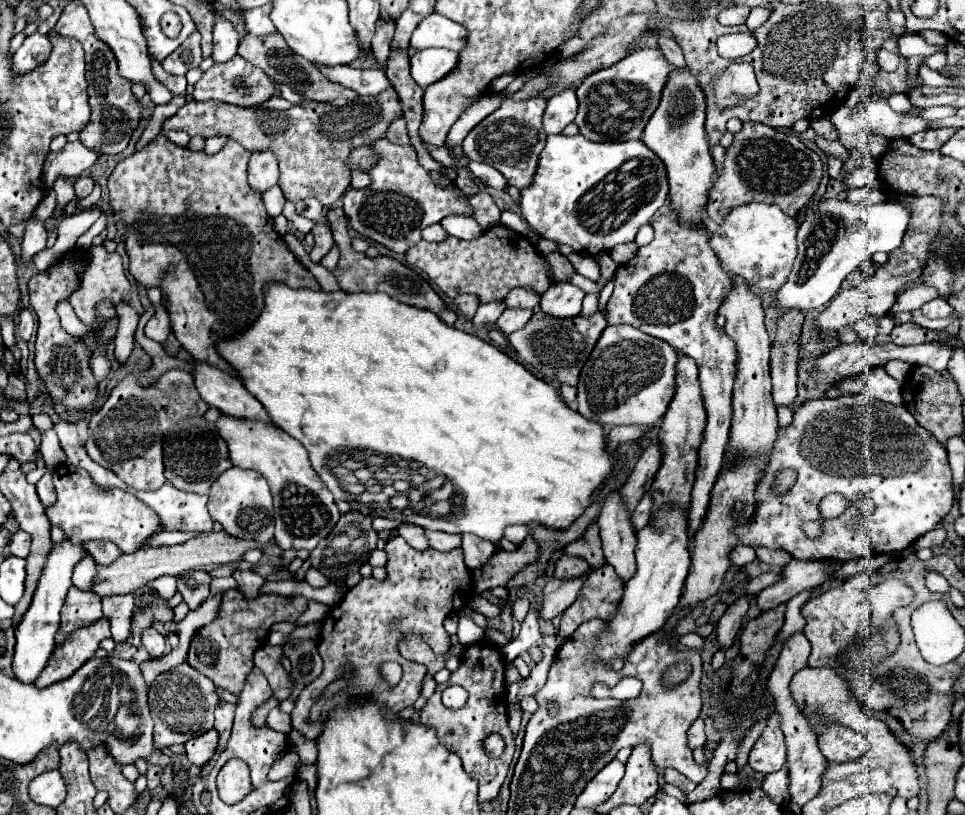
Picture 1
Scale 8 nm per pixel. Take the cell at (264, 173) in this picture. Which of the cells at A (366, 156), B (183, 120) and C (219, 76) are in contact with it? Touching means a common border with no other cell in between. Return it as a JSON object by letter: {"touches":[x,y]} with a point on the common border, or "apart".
{"A":"apart","B":{"touches":[276,158]},"C":"apart"}

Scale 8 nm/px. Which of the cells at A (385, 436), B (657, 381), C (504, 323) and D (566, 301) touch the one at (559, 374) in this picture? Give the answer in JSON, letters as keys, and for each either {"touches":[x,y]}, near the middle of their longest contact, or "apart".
{"A":{"touches":[519,361]},"B":{"touches":[589,355]},"C":{"touches":[522,327]},"D":{"touches":[558,317]}}

